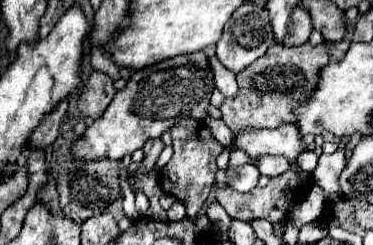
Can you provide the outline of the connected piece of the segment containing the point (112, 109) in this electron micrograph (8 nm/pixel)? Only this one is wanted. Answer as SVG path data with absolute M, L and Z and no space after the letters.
M205 51L189 55L177 55L167 61L143 67L135 71L127 85L115 93L105 113L87 127L85 135L73 145L73 155L85 161L97 161L103 157L121 159L137 149L143 149L147 139L161 137L181 119L209 119L207 107L215 89L213 71Z

